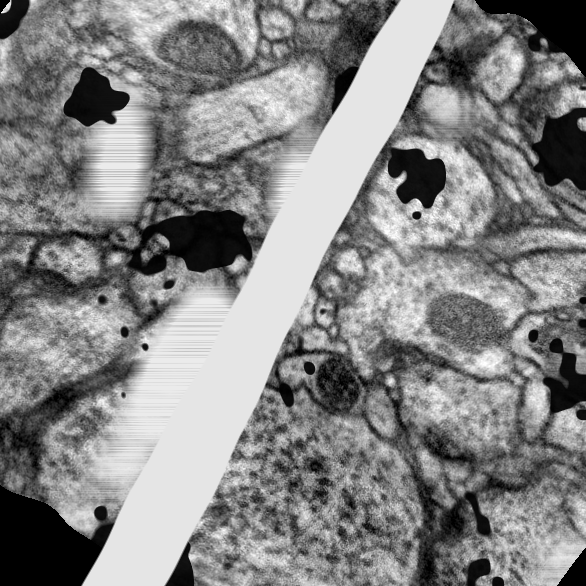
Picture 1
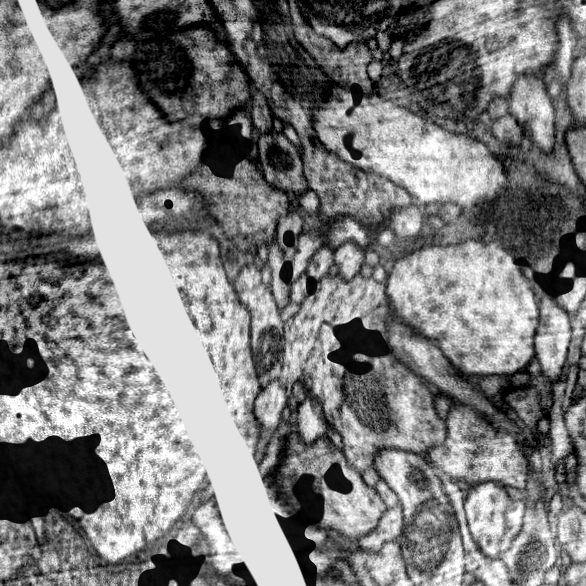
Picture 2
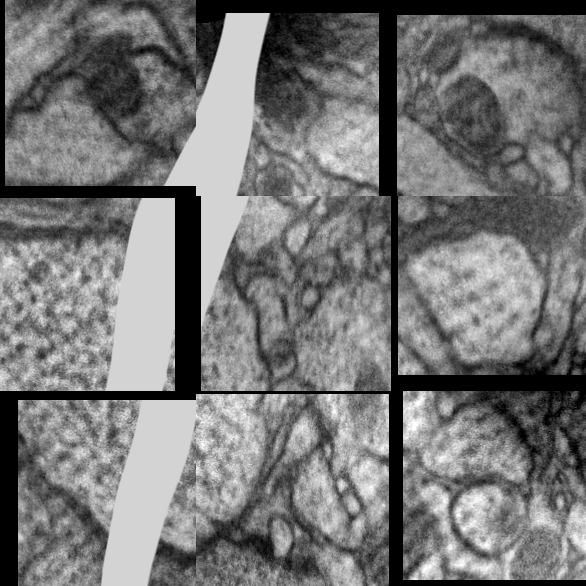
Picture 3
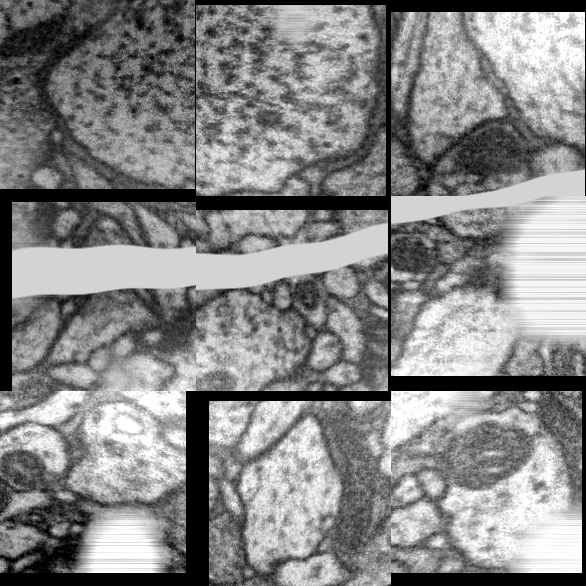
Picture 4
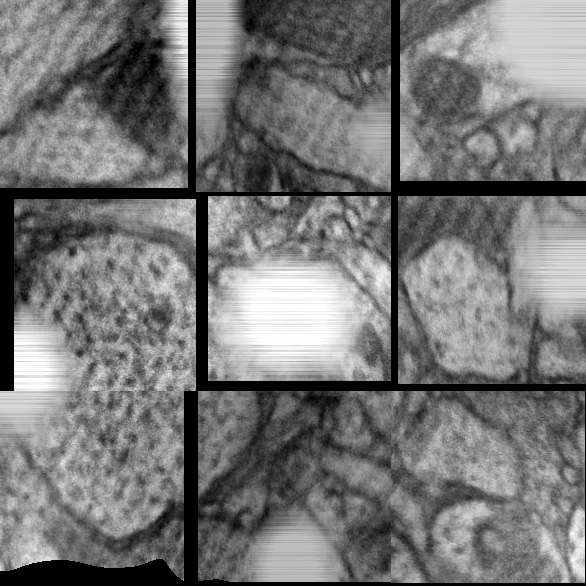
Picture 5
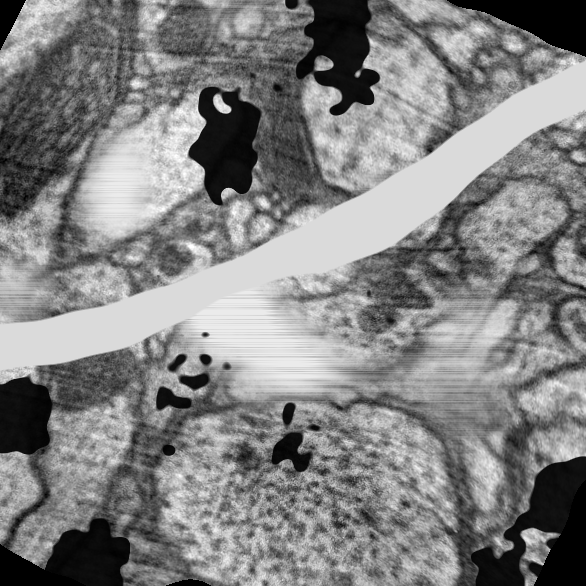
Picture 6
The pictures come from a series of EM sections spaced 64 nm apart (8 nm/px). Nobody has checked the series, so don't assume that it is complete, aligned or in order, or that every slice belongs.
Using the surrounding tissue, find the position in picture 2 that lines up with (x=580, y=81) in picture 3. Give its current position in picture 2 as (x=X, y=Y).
(x=574, y=24)

